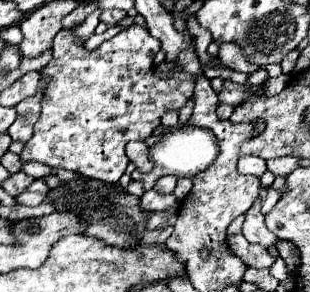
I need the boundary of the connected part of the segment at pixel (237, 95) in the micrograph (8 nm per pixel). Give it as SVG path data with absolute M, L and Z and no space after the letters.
M224 80L224 86L222 90L218 92L218 98L220 102L224 104L242 104L242 96L244 96L244 90L246 90L246 84L240 86L240 84L234 84L232 80Z

